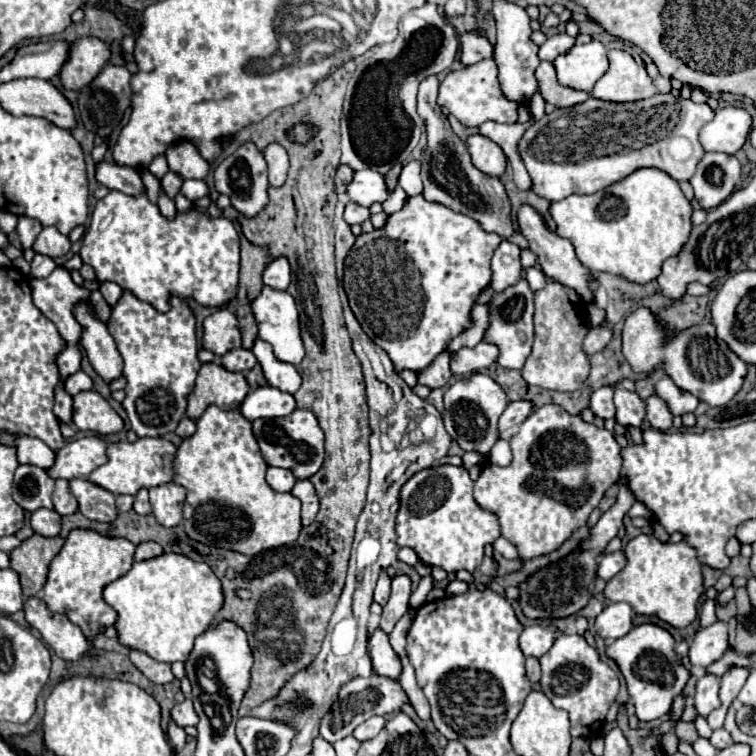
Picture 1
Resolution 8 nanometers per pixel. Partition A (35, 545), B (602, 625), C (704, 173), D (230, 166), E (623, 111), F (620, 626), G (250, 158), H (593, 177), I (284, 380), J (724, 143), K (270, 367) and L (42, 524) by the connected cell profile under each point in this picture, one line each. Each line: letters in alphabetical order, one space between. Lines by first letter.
A
B F
C
D G
E H
I K
J
L

